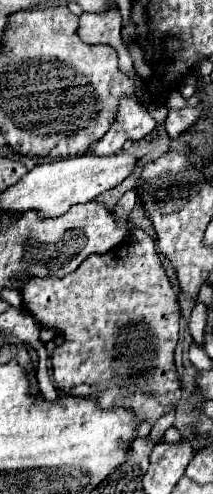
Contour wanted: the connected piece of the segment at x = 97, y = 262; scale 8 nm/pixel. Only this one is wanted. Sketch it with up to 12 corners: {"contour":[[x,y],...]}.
{"contour":[[155,252],[93,254],[21,296],[53,370],[151,424],[179,404],[179,304]]}

